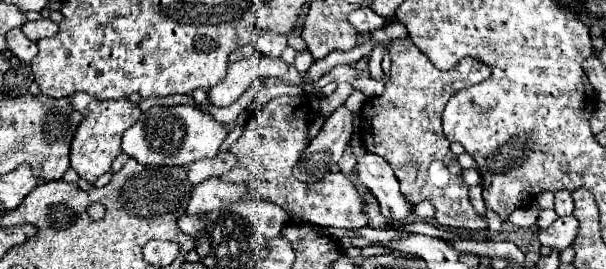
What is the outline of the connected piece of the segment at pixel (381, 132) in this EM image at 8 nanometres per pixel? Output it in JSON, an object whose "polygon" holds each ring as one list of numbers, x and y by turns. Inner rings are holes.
{"polygon":[[405,38,405,40,393,40,391,48,391,78,385,82,385,92,381,96,369,98,365,100,363,108,361,108,361,140,363,146,373,152,383,156,389,166,393,168,399,184,401,184,401,192,407,196,407,200,411,204,419,204,423,200,433,202,433,206,437,208,437,222,441,226,451,226,451,228,487,228,487,222,483,218,479,218,469,202,467,196,467,184,461,180,461,166,457,162,457,156,449,150,449,140,443,134,441,128,441,114,445,104,449,102,449,98,463,90,469,88,473,84,479,84,483,80,489,78,489,66,483,64,481,60,473,60,473,58,465,58,461,60,457,66,453,66,453,70,437,70,427,56,415,48,415,44]]}

